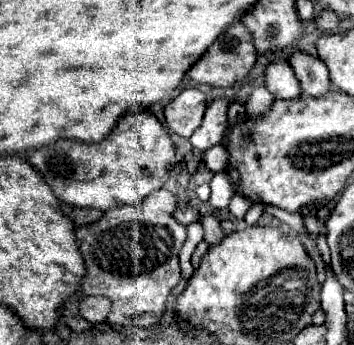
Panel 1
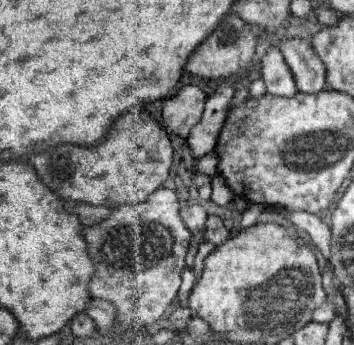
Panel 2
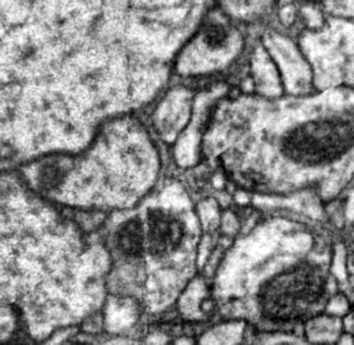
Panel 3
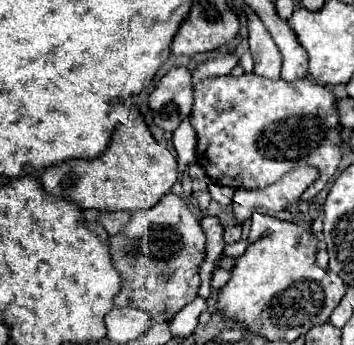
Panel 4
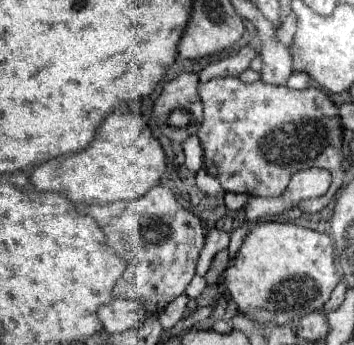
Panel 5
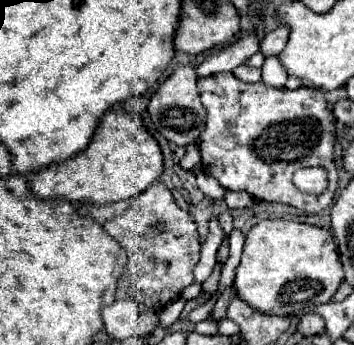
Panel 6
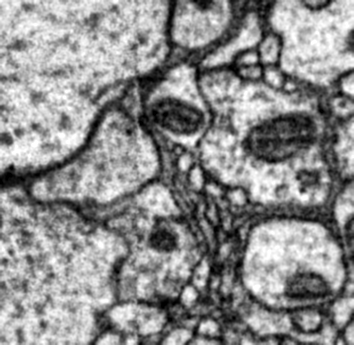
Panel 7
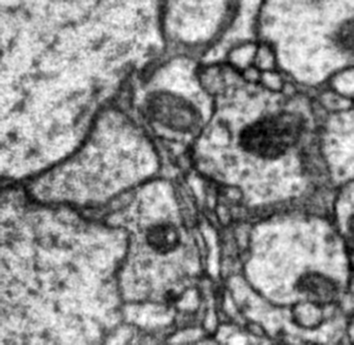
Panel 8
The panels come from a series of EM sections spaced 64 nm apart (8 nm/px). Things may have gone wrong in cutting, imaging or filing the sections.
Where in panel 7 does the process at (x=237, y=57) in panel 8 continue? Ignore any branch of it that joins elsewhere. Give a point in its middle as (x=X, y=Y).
(x=253, y=59)

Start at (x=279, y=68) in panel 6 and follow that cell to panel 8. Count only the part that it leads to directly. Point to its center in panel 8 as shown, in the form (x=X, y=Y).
(x=272, y=79)

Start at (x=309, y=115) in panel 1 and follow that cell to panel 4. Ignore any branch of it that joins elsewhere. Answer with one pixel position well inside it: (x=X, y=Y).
(x=251, y=131)

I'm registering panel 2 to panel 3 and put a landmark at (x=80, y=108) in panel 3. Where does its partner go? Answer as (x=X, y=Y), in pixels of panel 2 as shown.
(x=90, y=102)

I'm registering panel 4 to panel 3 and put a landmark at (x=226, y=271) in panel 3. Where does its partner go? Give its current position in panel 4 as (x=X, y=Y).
(x=226, y=285)

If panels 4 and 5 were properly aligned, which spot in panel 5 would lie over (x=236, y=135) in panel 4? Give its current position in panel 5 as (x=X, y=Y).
(x=246, y=143)

